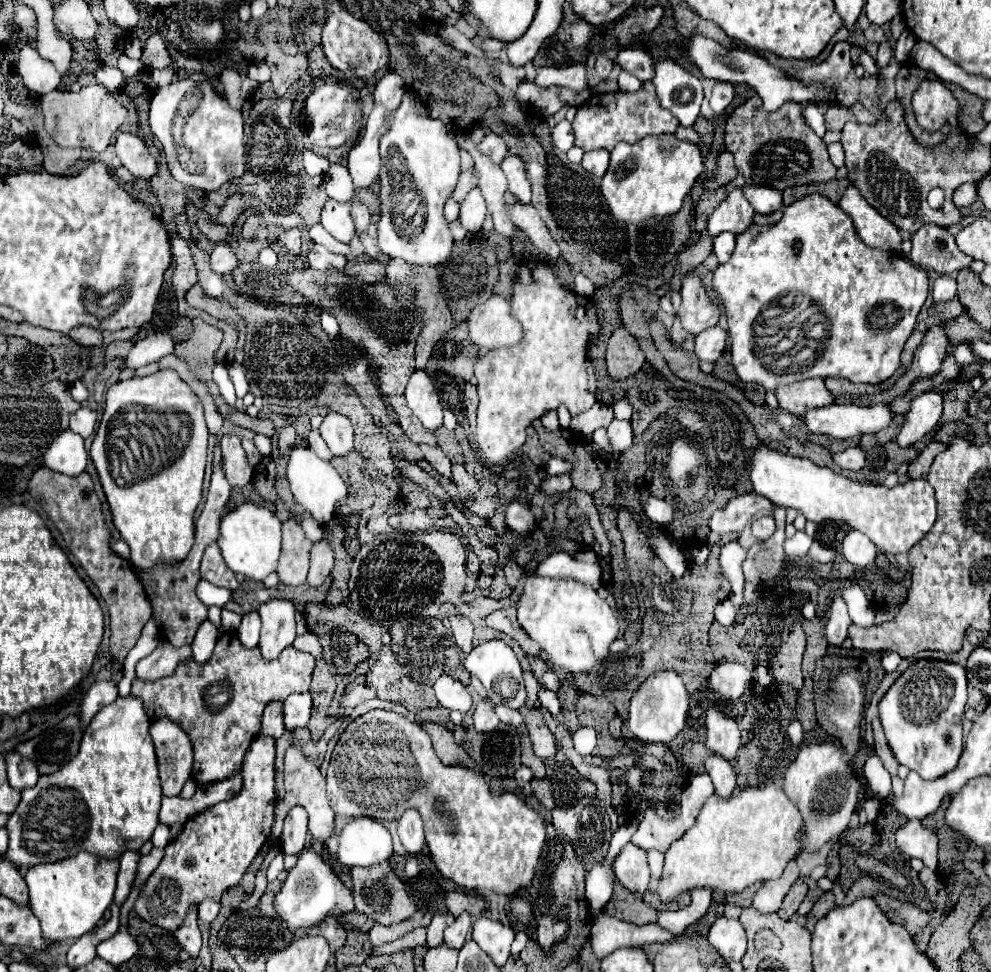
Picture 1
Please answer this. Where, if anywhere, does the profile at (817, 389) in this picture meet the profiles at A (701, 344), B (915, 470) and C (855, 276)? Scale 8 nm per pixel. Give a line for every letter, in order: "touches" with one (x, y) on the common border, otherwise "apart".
A: apart
B: apart
C: touches (800, 381)

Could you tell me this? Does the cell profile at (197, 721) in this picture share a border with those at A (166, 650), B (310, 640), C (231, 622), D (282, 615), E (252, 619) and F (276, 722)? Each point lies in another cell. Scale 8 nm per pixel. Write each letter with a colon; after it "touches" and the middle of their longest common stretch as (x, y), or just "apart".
A: touches (163, 676)
B: touches (304, 651)
C: touches (228, 630)
D: touches (269, 658)
E: touches (242, 643)
F: touches (263, 712)

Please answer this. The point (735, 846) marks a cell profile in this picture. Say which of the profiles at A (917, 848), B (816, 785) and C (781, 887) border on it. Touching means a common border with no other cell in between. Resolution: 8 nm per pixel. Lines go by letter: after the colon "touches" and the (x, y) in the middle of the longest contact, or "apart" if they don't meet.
A: apart
B: touches (798, 812)
C: touches (780, 875)

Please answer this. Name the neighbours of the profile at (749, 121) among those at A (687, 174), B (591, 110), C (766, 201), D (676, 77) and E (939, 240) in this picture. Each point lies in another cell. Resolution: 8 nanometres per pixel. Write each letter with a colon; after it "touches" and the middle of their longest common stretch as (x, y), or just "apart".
A: apart
B: apart
C: touches (764, 186)
D: apart
E: apart

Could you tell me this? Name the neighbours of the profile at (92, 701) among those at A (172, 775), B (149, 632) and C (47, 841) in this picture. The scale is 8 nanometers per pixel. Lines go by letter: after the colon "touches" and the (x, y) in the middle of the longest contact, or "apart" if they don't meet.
A: apart
B: touches (118, 690)
C: touches (99, 710)

